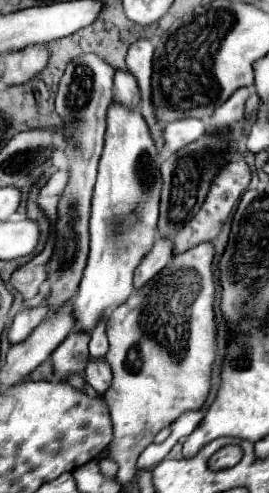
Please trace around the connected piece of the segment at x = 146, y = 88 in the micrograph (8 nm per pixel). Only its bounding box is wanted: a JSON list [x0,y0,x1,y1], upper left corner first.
[126,39,162,149]

